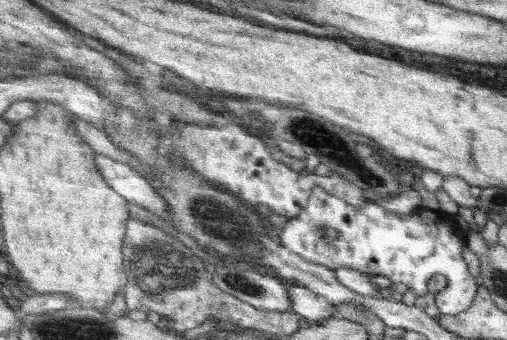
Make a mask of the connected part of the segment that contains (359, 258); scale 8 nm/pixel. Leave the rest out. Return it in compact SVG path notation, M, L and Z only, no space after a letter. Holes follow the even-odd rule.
M315 187L307 206L297 217L280 227L275 238L282 247L299 254L308 262L322 264L333 271L346 267L386 276L393 283L408 286L418 298L423 298L428 292L430 278L441 273L447 282L446 287L435 296L441 314L466 311L473 303L472 296L476 296L476 290L479 290L462 258L462 248L466 245L462 230L454 224L454 218L448 218L448 214L440 218L432 209L420 207L403 215L380 206L356 208L343 198L332 196L326 189ZM325 228L337 230L340 237L328 243L324 240Z

